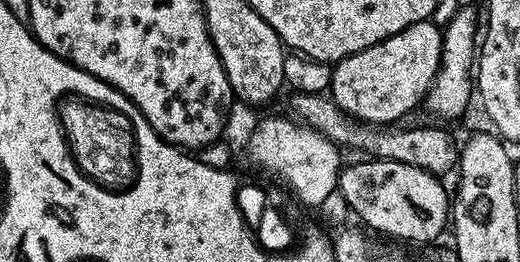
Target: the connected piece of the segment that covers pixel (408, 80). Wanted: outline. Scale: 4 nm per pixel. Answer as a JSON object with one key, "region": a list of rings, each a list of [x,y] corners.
{"region":[[[431,19],[414,22],[390,38],[339,60],[332,70],[330,95],[346,115],[366,124],[400,122],[411,108],[420,108],[435,82],[442,58],[443,31]]]}

